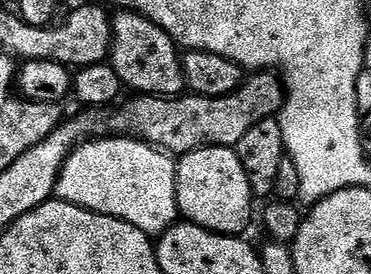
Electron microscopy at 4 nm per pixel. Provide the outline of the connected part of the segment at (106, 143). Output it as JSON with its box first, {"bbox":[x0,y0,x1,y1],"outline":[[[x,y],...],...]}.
{"bbox":[55,138,177,234],"outline":[[[93,138],[73,150],[56,179],[55,195],[67,204],[130,222],[138,230],[159,234],[177,219],[176,160],[135,138]]]}

